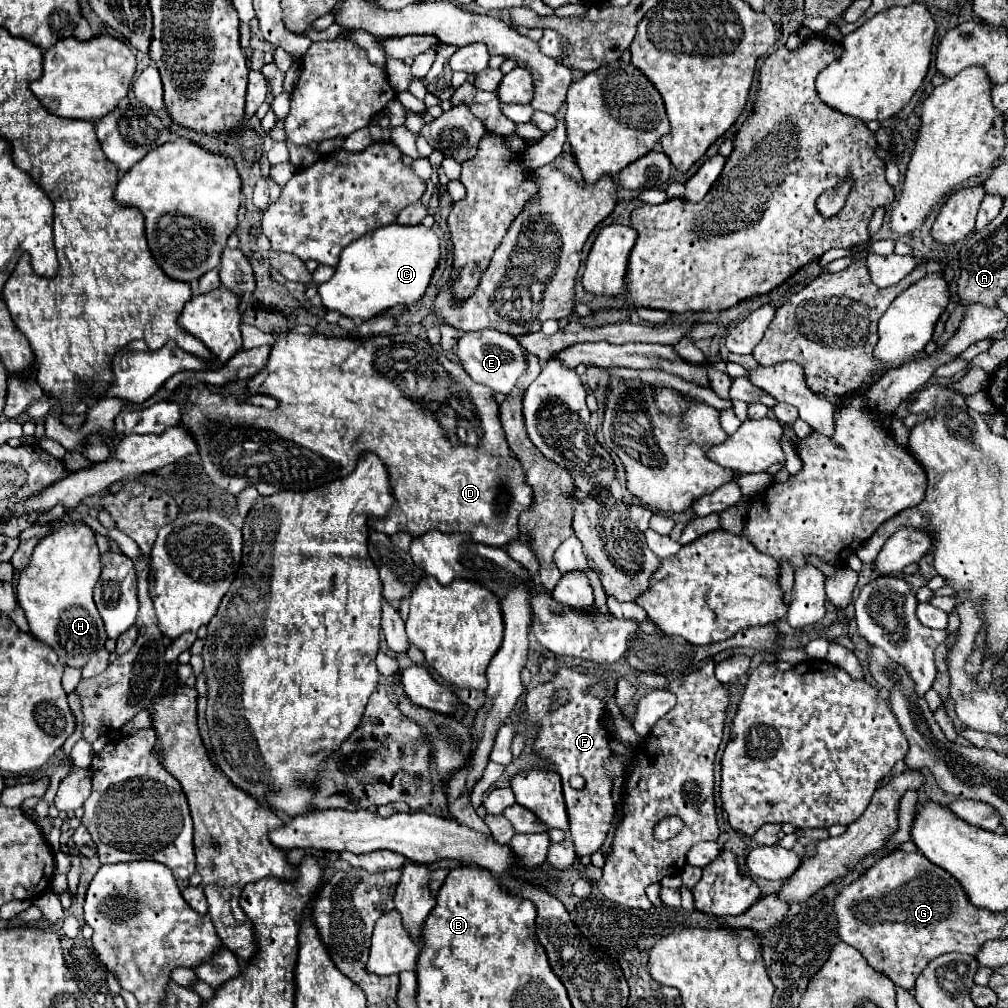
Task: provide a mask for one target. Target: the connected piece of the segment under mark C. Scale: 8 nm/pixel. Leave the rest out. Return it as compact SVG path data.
M385 225L361 235L345 247L335 273L319 285L319 297L327 311L337 311L351 319L371 319L395 305L409 305L423 297L441 255L433 229L423 225Z

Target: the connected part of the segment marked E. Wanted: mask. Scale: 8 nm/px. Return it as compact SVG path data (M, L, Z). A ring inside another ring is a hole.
M481 329L477 333L463 333L461 339L457 341L455 355L475 383L487 385L493 389L493 393L503 393L503 395L507 395L515 387L517 379L525 373L525 367L527 367L525 365L525 351L517 343L517 339L511 335L499 333L495 329Z

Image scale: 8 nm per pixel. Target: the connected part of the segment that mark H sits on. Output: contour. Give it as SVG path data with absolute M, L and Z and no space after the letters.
M65 525L35 547L27 567L19 571L17 605L29 623L29 633L53 647L63 665L81 669L93 651L105 647L103 619L93 603L93 587L101 575L95 533L87 525Z

